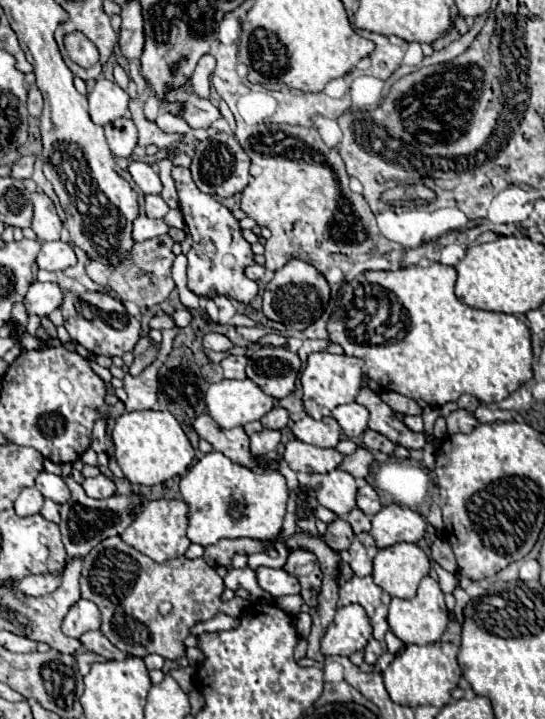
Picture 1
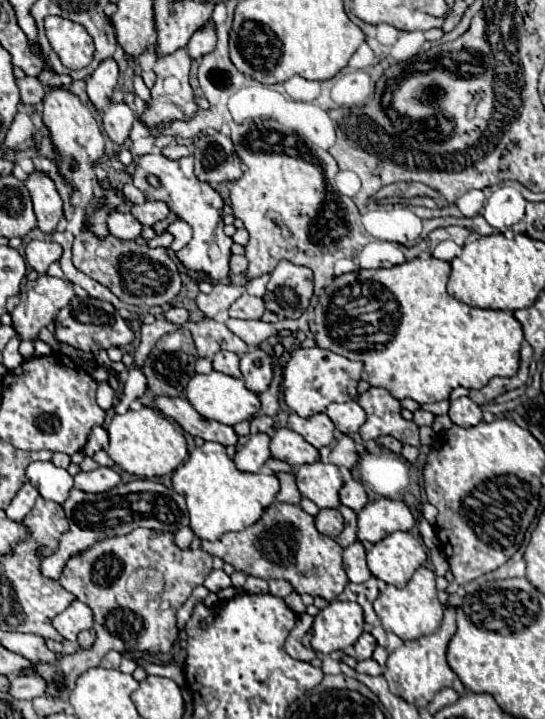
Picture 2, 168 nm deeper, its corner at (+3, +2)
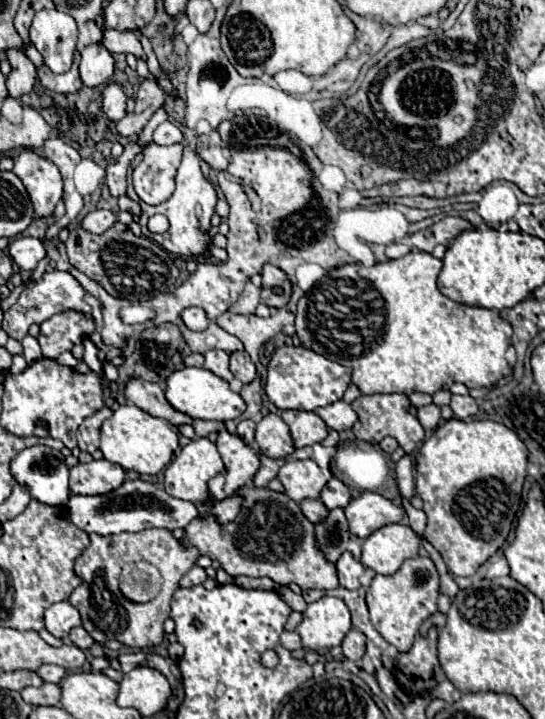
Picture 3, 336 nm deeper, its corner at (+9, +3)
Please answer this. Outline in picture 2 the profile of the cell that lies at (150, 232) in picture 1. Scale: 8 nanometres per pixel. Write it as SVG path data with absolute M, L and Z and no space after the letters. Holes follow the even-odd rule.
M118 210L110 212L108 220L108 232L116 238L124 238L124 240L134 240L136 236L142 234L142 224L128 212L128 214L122 214Z

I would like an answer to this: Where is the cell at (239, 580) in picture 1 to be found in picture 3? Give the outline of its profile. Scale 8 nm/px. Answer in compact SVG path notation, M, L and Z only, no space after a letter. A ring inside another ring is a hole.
M192 567L192 571L188 571L188 573L184 575L184 579L180 581L180 585L182 585L182 587L202 585L206 579L208 579L208 575L206 575L206 571L204 571L202 567Z

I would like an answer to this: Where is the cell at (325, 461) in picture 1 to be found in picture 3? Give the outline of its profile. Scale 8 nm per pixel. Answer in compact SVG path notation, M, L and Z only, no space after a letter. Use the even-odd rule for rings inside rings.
M270 413L258 421L256 443L260 453L272 459L288 459L294 453L294 439L282 417Z

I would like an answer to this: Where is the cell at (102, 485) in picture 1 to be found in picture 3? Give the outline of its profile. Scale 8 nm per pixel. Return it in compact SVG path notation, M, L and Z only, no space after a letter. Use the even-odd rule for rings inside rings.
M106 459L78 463L70 469L70 491L78 495L102 495L124 481L124 469Z

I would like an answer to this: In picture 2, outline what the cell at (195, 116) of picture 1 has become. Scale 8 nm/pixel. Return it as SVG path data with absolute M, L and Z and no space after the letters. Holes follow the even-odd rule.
M178 48L178 52L172 52L170 56L160 56L160 60L156 60L156 64L154 64L156 82L150 90L150 102L146 102L146 108L140 116L142 124L154 126L154 124L166 124L170 120L188 120L194 116L198 106L194 102L194 94L192 94L192 88L188 82L190 62L192 60L190 60L186 48Z

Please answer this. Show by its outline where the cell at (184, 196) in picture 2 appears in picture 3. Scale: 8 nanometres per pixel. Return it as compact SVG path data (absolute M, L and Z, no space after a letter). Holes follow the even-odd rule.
M184 147L182 163L180 163L178 173L176 173L176 191L174 191L174 195L172 195L168 201L164 201L164 203L160 203L160 205L156 205L156 207L144 203L144 201L134 193L134 189L132 189L130 173L132 173L132 169L134 169L142 159L143 154L138 153L138 155L132 159L130 167L128 167L128 197L134 199L134 201L138 201L140 207L142 207L142 217L140 217L142 235L148 237L148 239L152 239L152 241L156 241L158 245L162 245L166 251L170 251L170 253L174 253L174 255L182 255L182 257L208 257L208 247L210 247L210 235L208 235L208 231L210 231L210 227L212 227L212 225L210 225L210 219L212 219L214 207L216 207L216 191L214 191L212 183L206 181L204 175L202 175L202 171L200 171L200 157L196 155L196 151L192 151L190 147ZM156 213L166 215L168 221L170 221L170 229L168 229L166 233L162 233L162 235L154 235L154 233L150 233L148 227L146 227L148 219L150 219L152 215L156 215Z

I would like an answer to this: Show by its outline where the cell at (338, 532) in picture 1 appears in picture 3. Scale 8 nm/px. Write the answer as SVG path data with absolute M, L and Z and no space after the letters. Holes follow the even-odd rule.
M304 499L300 503L300 509L304 513L304 517L310 521L310 523L322 523L326 517L328 517L328 509L324 507L322 501L312 501L312 499Z

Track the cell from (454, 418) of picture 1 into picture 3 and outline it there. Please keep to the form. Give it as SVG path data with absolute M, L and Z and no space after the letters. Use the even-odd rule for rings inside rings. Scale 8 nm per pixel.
M452 395L450 407L452 407L456 419L468 419L478 413L478 405L470 395Z

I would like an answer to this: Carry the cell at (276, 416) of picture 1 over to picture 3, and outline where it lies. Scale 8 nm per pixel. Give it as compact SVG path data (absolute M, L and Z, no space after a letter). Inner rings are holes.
M252 419L240 421L240 423L238 423L238 429L236 429L236 433L238 433L246 443L254 443L254 431L256 431L256 421L252 421Z

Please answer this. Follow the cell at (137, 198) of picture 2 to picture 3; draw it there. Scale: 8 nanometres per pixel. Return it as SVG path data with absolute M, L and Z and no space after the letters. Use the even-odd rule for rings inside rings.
M128 143L124 147L124 153L116 159L116 163L106 167L106 185L110 187L110 193L114 197L126 195L126 169L128 169L130 161L134 159L134 155L140 151L142 149L136 143Z

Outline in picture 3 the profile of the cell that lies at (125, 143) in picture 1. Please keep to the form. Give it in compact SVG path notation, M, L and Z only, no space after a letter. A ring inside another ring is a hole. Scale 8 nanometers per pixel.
M110 83L104 89L104 103L102 103L102 113L108 121L116 123L126 115L126 95L120 85Z

